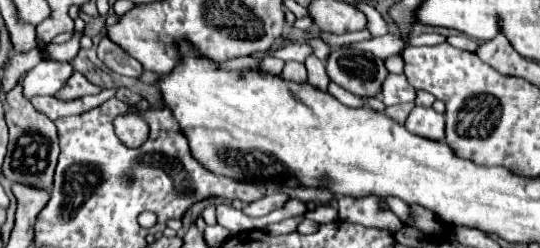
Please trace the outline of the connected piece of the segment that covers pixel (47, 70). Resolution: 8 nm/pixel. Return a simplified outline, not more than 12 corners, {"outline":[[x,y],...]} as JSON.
{"outline":[[41,61],[23,79],[23,95],[55,95],[71,63]]}

